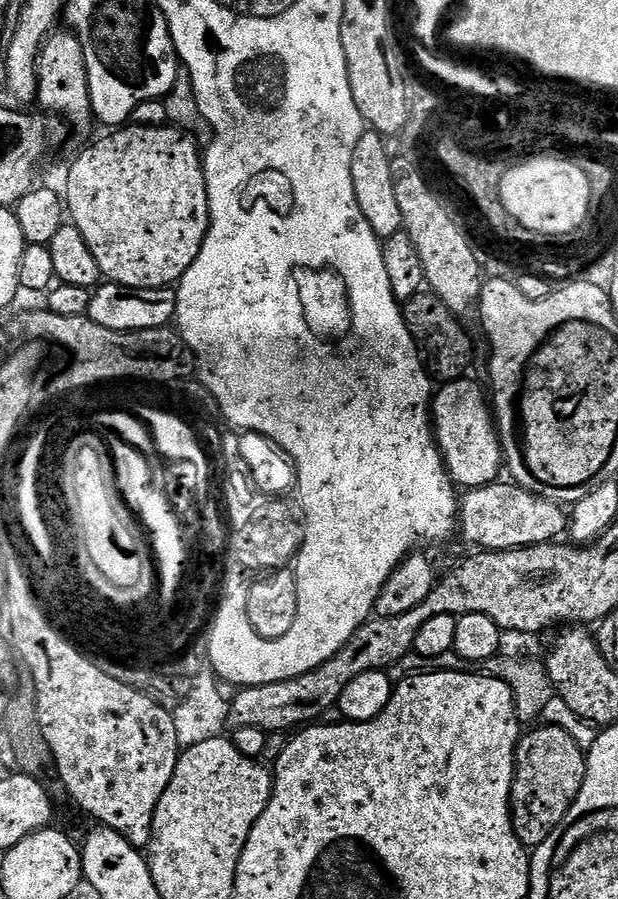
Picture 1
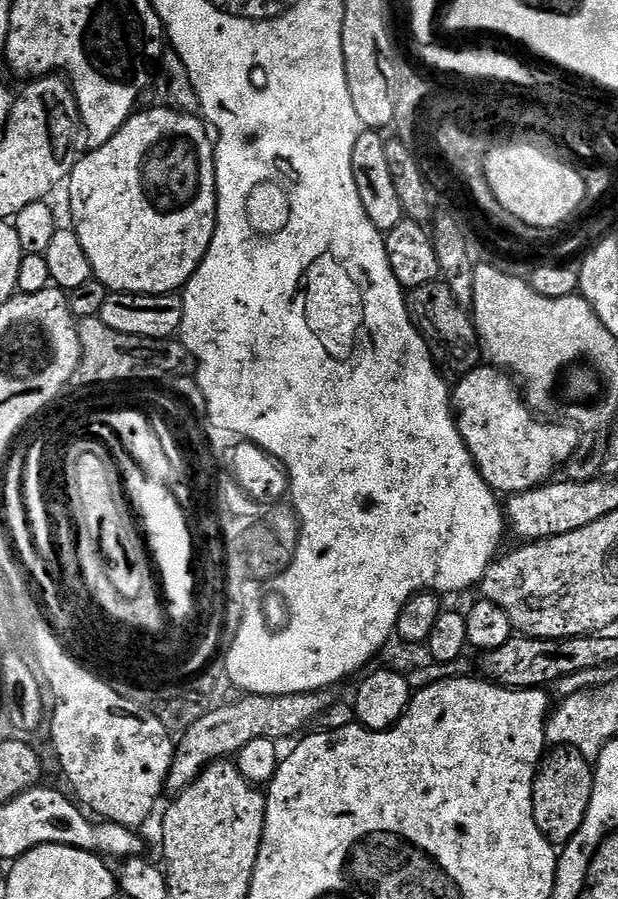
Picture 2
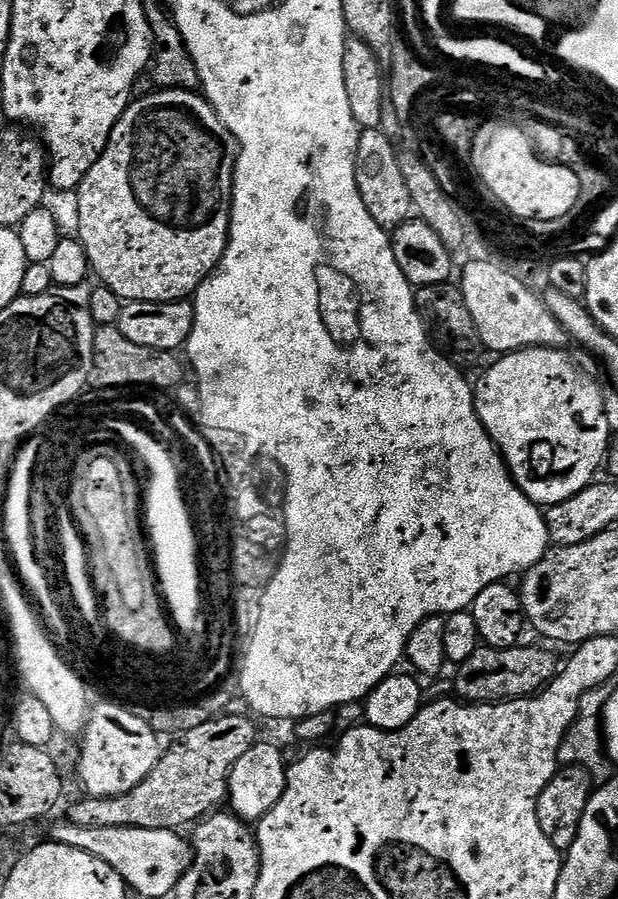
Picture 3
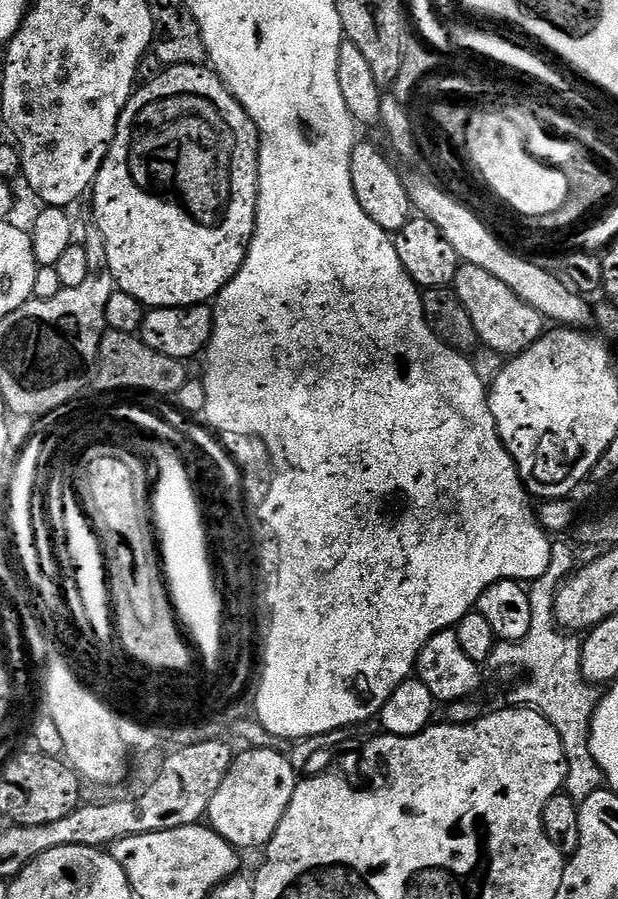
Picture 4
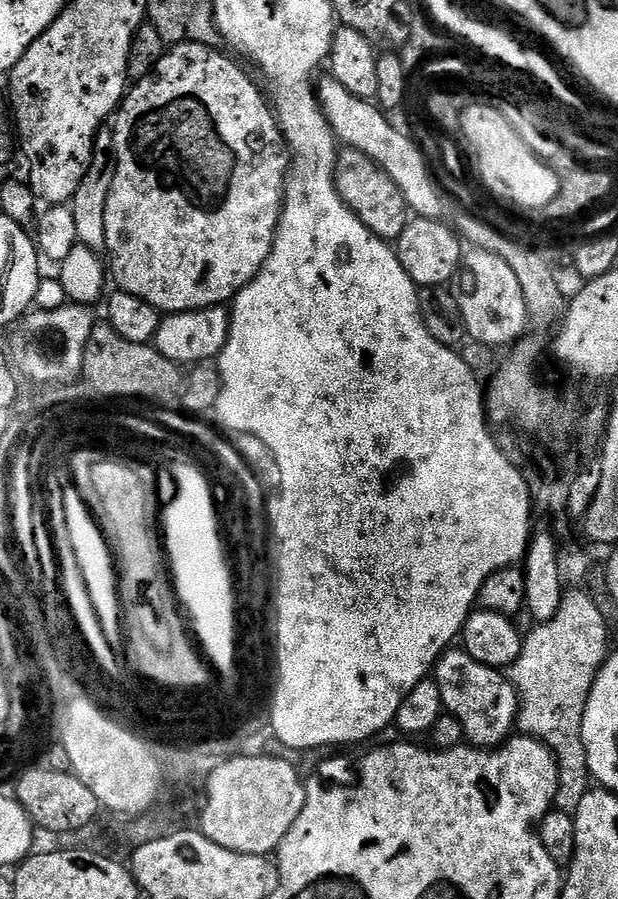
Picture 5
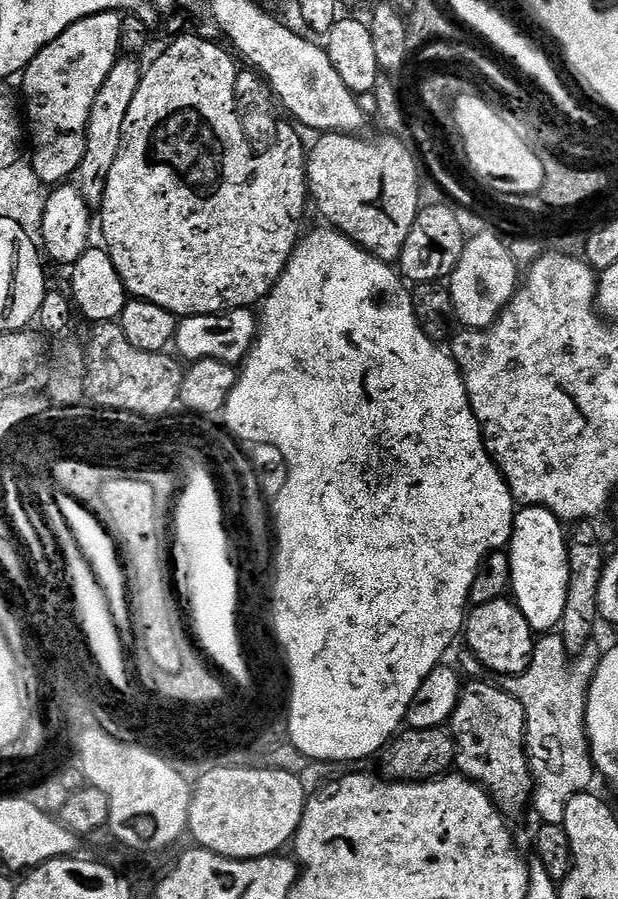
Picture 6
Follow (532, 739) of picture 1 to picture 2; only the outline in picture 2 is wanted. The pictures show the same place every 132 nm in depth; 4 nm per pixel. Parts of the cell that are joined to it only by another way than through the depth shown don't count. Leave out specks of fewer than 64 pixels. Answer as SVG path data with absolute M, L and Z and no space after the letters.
M556 746L540 761L532 786L532 817L549 841L567 842L582 826L592 793L593 765L577 748Z

